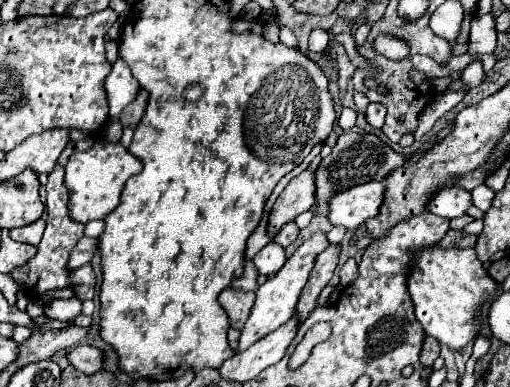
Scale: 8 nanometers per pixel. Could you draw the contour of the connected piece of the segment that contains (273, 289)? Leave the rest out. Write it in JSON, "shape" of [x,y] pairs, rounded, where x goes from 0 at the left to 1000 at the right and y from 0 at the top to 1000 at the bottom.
{"shape":[[[616,602],[608,618],[600,618],[584,643],[580,654],[557,680],[557,690],[533,711],[522,731],[514,731],[502,752],[502,778],[498,778],[498,793],[494,793],[494,809],[486,819],[486,835],[478,840],[475,850],[475,866],[467,876],[467,902],[463,907],[478,907],[486,902],[494,886],[502,886],[506,876],[514,876],[518,866],[533,860],[537,850],[545,850],[549,840],[557,840],[557,829],[565,829],[573,819],[573,809],[580,809],[580,788],[584,788],[584,773],[588,773],[588,757],[604,726],[604,711],[612,700],[612,685],[616,685],[616,669],[643,638],[643,618],[639,618],[639,602]]]}

